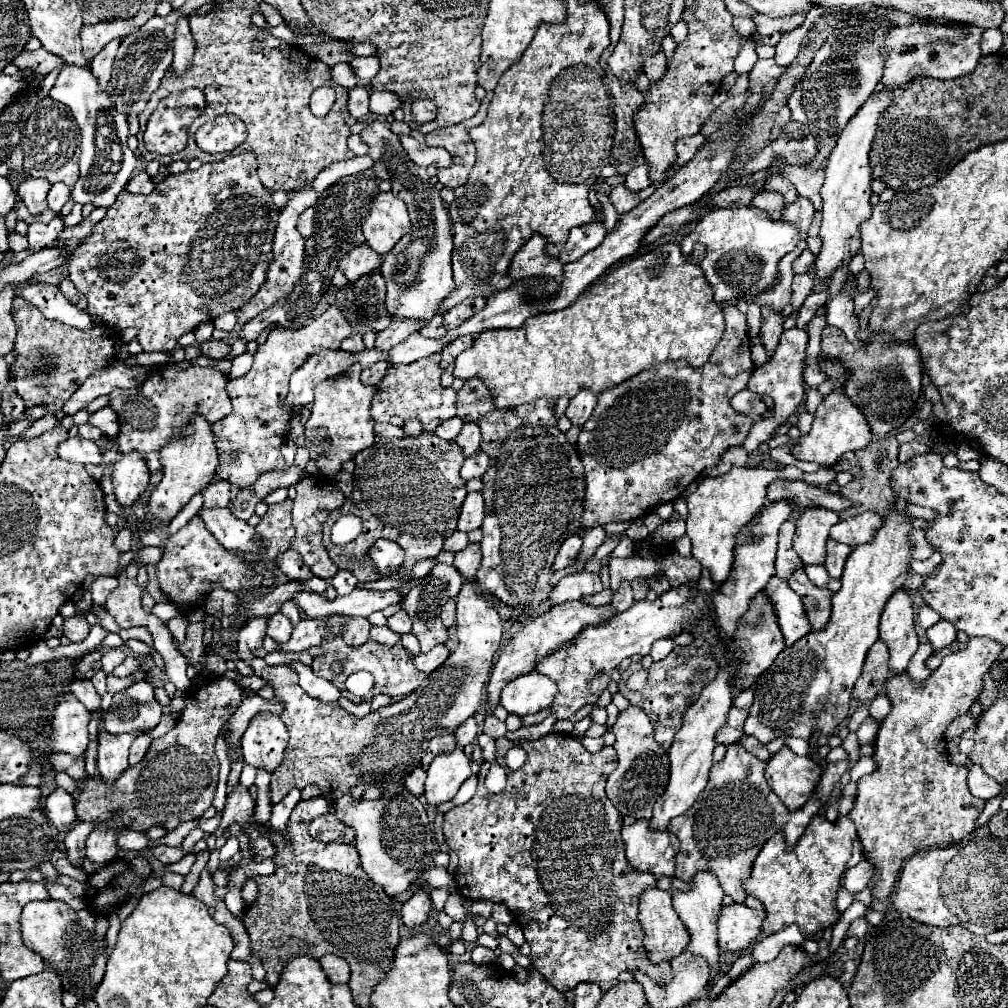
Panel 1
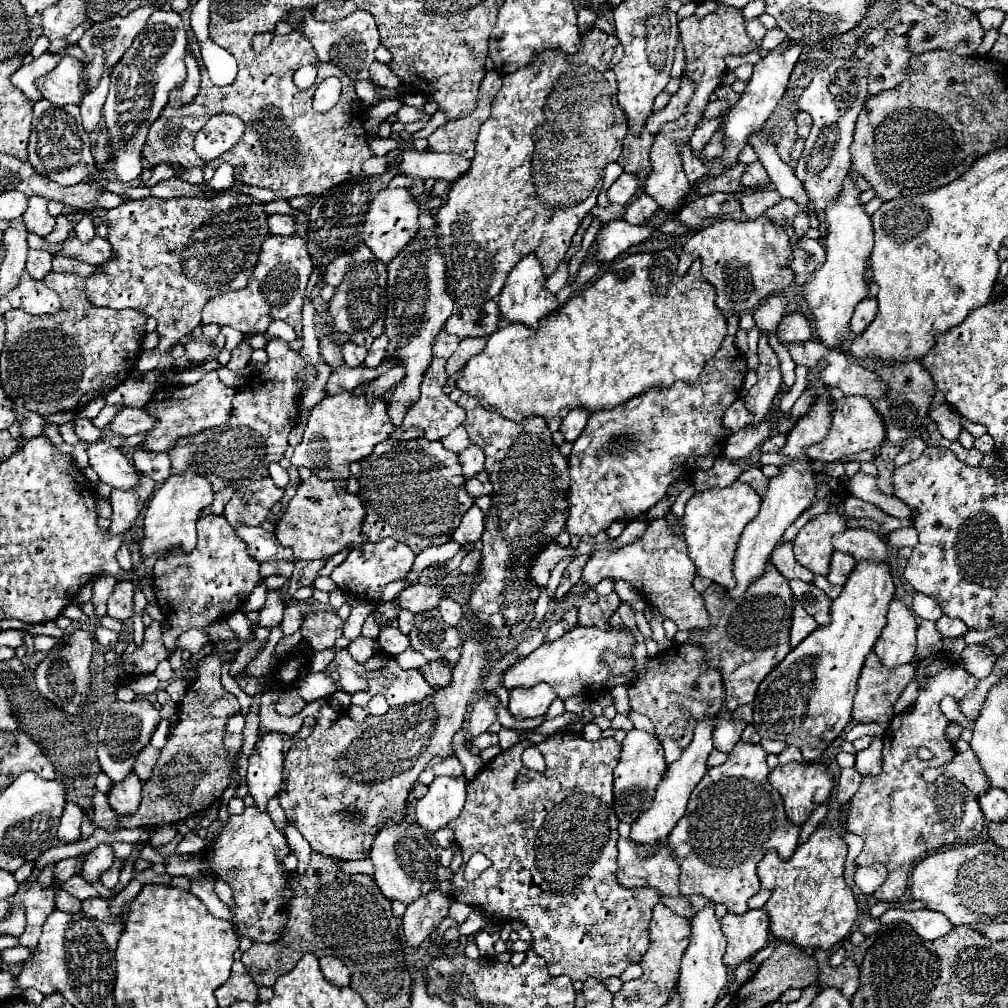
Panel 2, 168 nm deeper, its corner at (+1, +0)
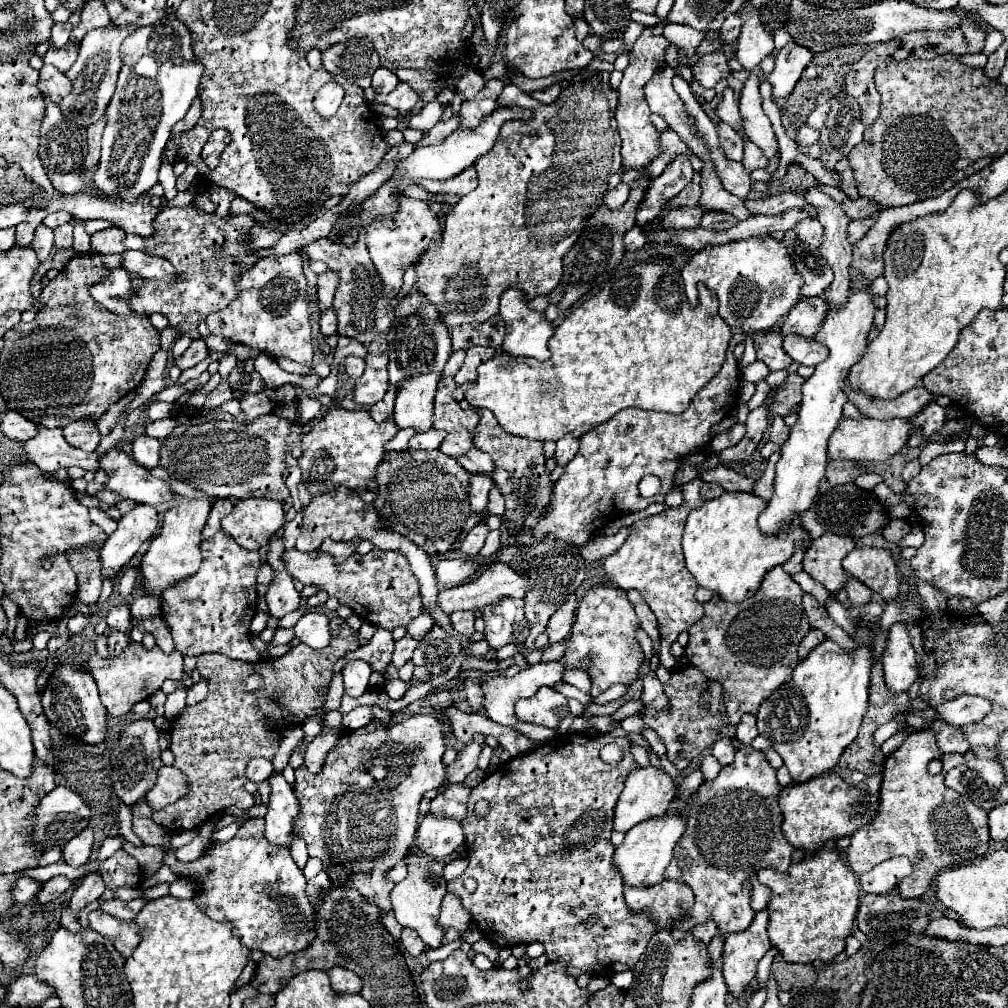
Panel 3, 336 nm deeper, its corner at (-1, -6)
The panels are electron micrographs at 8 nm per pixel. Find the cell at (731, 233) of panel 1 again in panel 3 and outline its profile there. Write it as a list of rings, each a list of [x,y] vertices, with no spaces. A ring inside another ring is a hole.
[[[771,235],[731,241],[695,251],[681,275],[691,307],[698,304],[698,284],[705,283],[717,293],[721,317],[727,321],[727,325],[749,333],[771,329],[783,315],[791,311],[801,297],[799,289],[803,287],[803,279],[795,271],[793,259],[789,257],[785,245]]]

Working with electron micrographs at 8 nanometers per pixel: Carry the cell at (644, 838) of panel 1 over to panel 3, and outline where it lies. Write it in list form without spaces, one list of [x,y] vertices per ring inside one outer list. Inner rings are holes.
[[[663,879],[651,887],[623,887],[627,907],[633,911],[647,911],[651,913],[657,927],[667,927],[685,917],[693,905],[693,891],[675,879]]]

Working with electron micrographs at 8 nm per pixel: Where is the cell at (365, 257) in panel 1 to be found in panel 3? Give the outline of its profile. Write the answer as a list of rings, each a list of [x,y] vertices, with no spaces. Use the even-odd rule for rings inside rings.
[[[325,271],[323,275],[319,275],[319,283],[317,283],[317,293],[319,293],[319,309],[325,311],[331,307],[333,295],[337,291],[339,285],[339,277],[333,271]]]

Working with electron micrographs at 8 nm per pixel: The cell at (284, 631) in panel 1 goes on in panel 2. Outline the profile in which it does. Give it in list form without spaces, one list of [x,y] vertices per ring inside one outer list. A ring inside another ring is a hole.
[[[289,605],[289,607],[285,609],[285,617],[283,617],[283,621],[281,621],[283,635],[291,635],[291,633],[295,633],[295,631],[301,627],[303,619],[305,619],[305,613],[303,613],[299,607]]]

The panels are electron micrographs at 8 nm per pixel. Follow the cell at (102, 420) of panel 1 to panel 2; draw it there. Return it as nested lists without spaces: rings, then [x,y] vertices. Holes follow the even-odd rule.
[[[133,407],[121,409],[121,413],[109,425],[109,429],[113,433],[119,433],[123,437],[137,435],[137,433],[147,433],[153,427],[155,427],[155,417],[147,415],[145,409],[133,409]]]

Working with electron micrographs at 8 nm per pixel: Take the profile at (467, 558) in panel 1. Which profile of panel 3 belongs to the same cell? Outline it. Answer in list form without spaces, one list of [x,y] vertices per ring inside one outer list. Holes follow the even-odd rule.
[[[439,561],[437,563],[437,587],[447,589],[463,583],[479,569],[477,561]]]

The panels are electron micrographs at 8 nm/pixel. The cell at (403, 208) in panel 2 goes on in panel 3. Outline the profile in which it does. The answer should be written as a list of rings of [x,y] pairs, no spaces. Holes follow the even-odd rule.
[[[401,195],[397,199],[397,203],[399,203],[397,213],[387,215],[387,217],[385,215],[377,217],[365,229],[367,249],[369,249],[369,255],[373,259],[373,265],[375,265],[377,273],[379,273],[379,277],[385,283],[387,295],[399,293],[399,289],[403,285],[405,269],[419,261],[419,257],[429,249],[431,241],[441,239],[439,217],[429,211],[429,205],[425,201],[417,201],[417,199],[409,199],[409,197]]]

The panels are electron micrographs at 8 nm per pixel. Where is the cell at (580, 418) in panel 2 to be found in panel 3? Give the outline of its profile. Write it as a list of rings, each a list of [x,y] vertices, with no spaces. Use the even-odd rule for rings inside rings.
[[[567,433],[565,437],[561,437],[557,441],[557,451],[555,451],[557,463],[567,465],[575,457],[577,449],[579,449],[579,437],[573,437],[573,433]]]

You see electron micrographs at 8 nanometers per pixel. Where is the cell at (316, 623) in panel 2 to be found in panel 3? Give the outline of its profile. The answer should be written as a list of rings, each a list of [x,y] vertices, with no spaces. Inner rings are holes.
[[[333,617],[329,621],[329,631],[331,631],[331,643],[323,649],[311,649],[311,647],[299,643],[297,647],[291,647],[283,657],[265,659],[261,663],[245,663],[245,661],[237,661],[237,659],[227,659],[221,653],[199,657],[197,671],[201,673],[203,679],[207,679],[209,695],[201,703],[183,709],[183,713],[177,719],[173,719],[173,723],[171,723],[171,745],[169,745],[173,755],[175,755],[173,765],[187,777],[189,791],[187,791],[187,795],[179,797],[169,807],[153,811],[153,821],[157,825],[167,829],[169,833],[181,833],[181,831],[187,831],[187,829],[195,829],[205,819],[223,811],[225,807],[235,805],[235,807],[247,811],[255,805],[253,795],[249,795],[243,787],[243,783],[247,781],[245,767],[253,757],[273,759],[273,755],[277,753],[277,743],[281,739],[281,733],[277,733],[271,723],[275,723],[277,729],[283,729],[285,725],[301,725],[307,717],[311,717],[315,713],[321,713],[325,697],[319,699],[317,689],[331,681],[333,663],[339,657],[343,657],[347,651],[359,647],[359,643],[353,637],[353,629],[345,623],[345,619]],[[249,673],[261,673],[263,675],[263,687],[255,693],[245,691],[243,685],[241,685],[243,677],[247,677]]]

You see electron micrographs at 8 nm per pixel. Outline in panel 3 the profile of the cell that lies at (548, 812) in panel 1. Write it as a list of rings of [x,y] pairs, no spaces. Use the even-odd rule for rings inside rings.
[[[589,733],[555,735],[535,749],[501,763],[471,789],[467,817],[461,821],[469,867],[461,877],[447,883],[447,891],[461,899],[489,943],[513,947],[517,943],[539,941],[545,945],[547,959],[551,963],[565,963],[565,971],[573,977],[587,973],[611,979],[635,967],[657,925],[653,925],[653,919],[645,911],[635,913],[625,905],[623,879],[613,865],[613,809],[623,791],[625,775],[637,765],[629,747],[631,741],[625,737],[591,737]],[[607,743],[615,743],[623,751],[623,761],[615,767],[599,757],[599,749]],[[479,799],[489,801],[491,807],[485,819],[477,819],[473,813],[473,805]],[[465,877],[477,881],[477,889],[471,895],[463,887]]]

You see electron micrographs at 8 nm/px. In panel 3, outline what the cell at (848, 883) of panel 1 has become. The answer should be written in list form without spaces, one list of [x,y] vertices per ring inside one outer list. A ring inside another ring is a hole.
[[[897,857],[875,865],[871,871],[859,877],[859,883],[865,893],[885,895],[897,885],[899,879],[903,879],[905,875],[911,875],[911,871],[913,871],[913,865],[909,863],[909,859]]]

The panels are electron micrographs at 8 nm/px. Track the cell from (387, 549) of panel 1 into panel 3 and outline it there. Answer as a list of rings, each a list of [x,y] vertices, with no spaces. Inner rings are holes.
[[[287,549],[281,559],[287,573],[303,585],[315,585],[317,589],[327,591],[331,597],[337,597],[339,603],[351,607],[363,621],[381,625],[389,631],[399,625],[407,627],[407,623],[423,611],[419,583],[409,569],[409,561],[399,551],[371,549],[367,555],[353,553],[341,565],[335,565],[331,555],[317,551],[301,553],[297,549]]]

